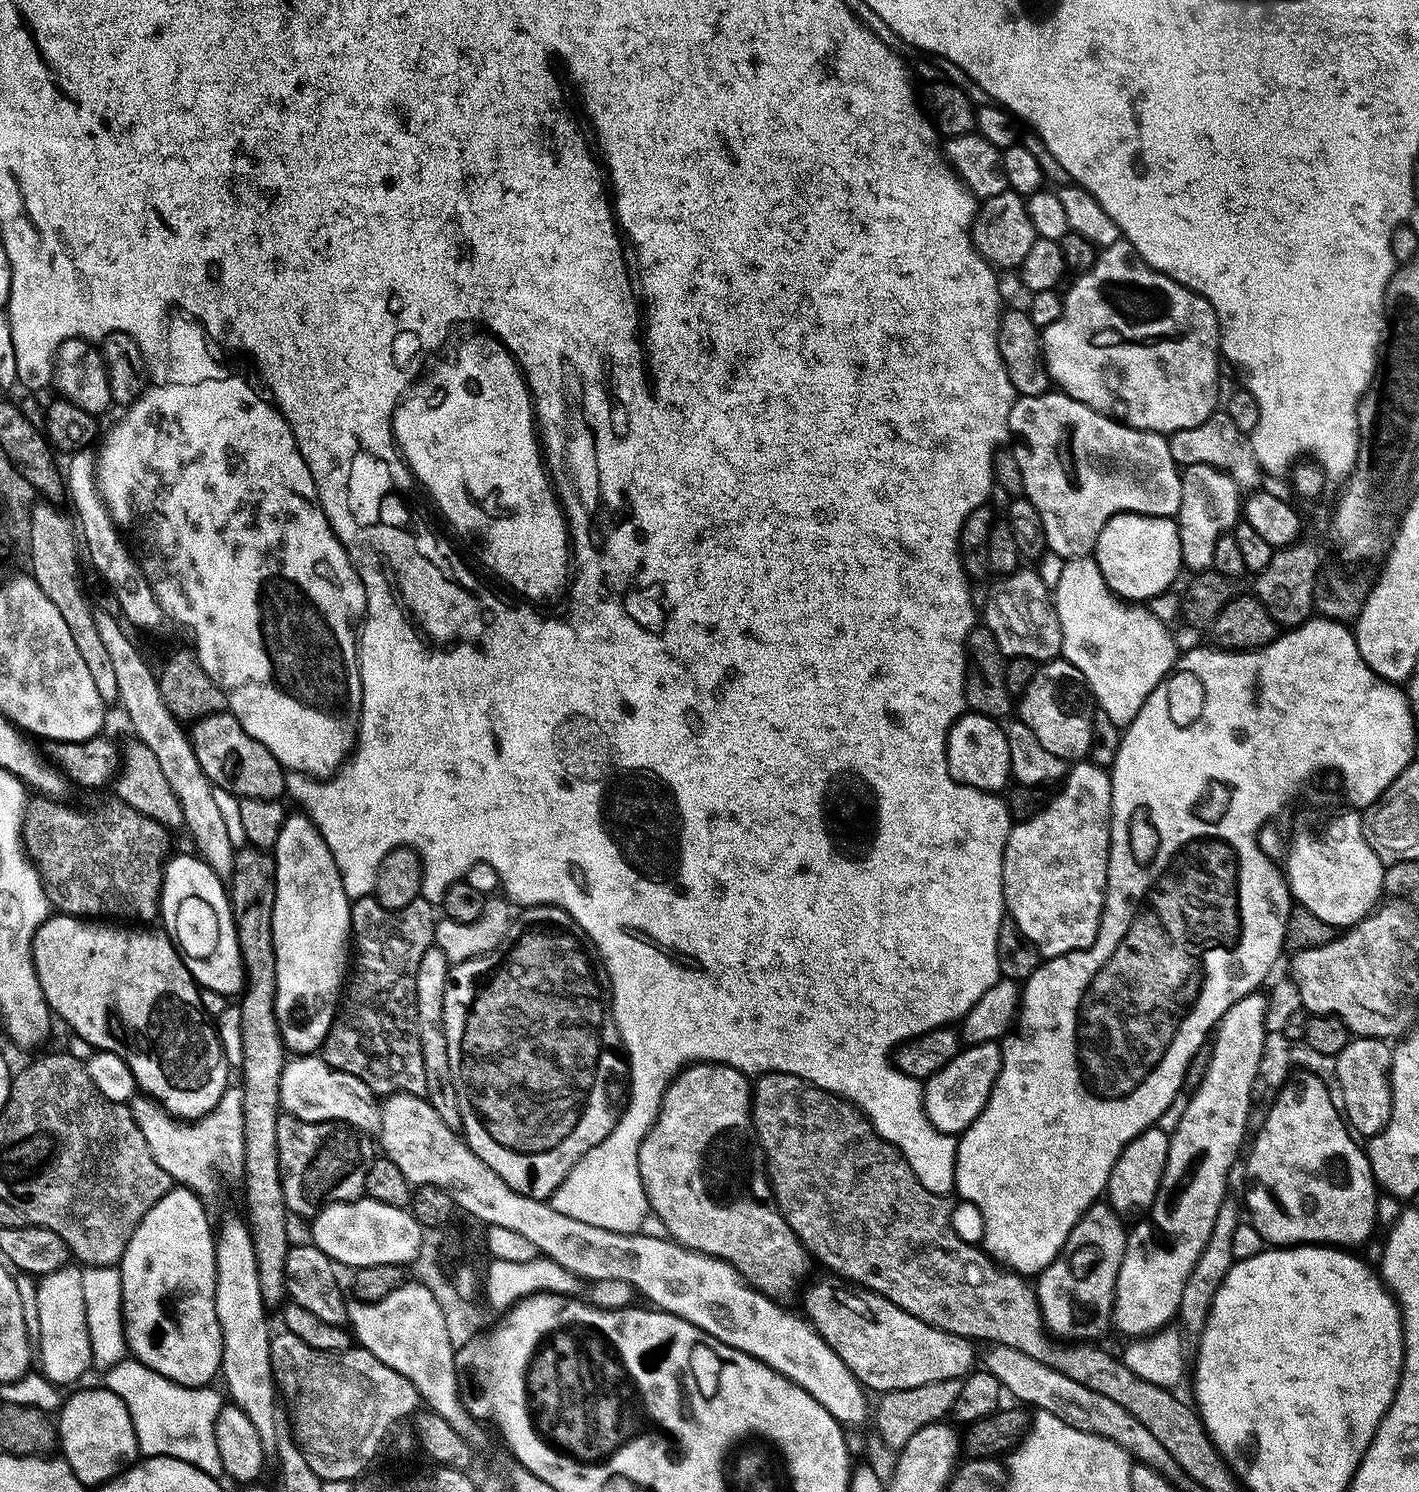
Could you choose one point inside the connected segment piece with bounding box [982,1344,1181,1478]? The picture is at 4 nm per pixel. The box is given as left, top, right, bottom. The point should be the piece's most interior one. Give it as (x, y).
(1029, 1382)

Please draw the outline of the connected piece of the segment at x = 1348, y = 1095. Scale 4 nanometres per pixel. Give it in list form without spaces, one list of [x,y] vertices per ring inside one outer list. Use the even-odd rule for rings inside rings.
[[[1358,1036],[1349,1039],[1348,1045],[1334,1057],[1336,1084],[1340,1087],[1338,1100],[1342,1105],[1342,1115],[1347,1127],[1357,1137],[1374,1137],[1388,1124],[1392,1113],[1390,1087],[1392,1050],[1393,1045],[1387,1040],[1375,1040],[1372,1036]]]

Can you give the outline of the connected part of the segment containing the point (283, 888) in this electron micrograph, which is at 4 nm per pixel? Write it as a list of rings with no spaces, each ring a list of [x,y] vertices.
[[[299,810],[293,812],[293,816],[285,815],[274,849],[276,1017],[285,1049],[292,1054],[312,1054],[324,1043],[346,984],[352,910],[322,834],[310,817]]]

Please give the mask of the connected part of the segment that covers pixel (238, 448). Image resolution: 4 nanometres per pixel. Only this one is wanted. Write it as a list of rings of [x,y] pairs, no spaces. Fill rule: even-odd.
[[[233,381],[223,383],[220,392],[214,392],[214,384],[212,383],[207,385],[199,384],[196,387],[145,387],[144,391],[140,393],[139,398],[121,411],[124,413],[109,426],[108,433],[105,436],[103,433],[102,439],[95,449],[96,489],[100,492],[102,502],[108,508],[110,518],[116,523],[116,527],[130,540],[132,536],[133,541],[131,540],[131,543],[133,545],[135,545],[134,543],[140,544],[141,550],[144,551],[144,560],[142,556],[142,559],[139,561],[140,569],[144,572],[144,577],[150,582],[150,590],[154,590],[154,598],[158,598],[158,606],[163,610],[165,617],[169,621],[173,620],[174,623],[181,624],[193,636],[193,645],[191,644],[191,647],[196,653],[196,660],[202,666],[202,670],[206,670],[209,678],[226,694],[226,698],[228,699],[227,711],[238,718],[238,722],[246,730],[246,734],[250,734],[258,742],[262,742],[262,746],[266,746],[266,750],[270,750],[270,754],[274,754],[274,758],[278,761],[281,768],[293,772],[305,772],[308,776],[328,778],[331,777],[332,773],[341,764],[347,761],[356,743],[356,726],[360,723],[360,699],[362,698],[358,654],[356,653],[356,642],[358,639],[357,621],[364,615],[366,592],[360,581],[359,574],[356,573],[356,567],[352,565],[352,559],[348,557],[348,552],[342,546],[342,542],[334,534],[334,530],[326,518],[324,509],[320,506],[316,495],[316,487],[314,486],[314,478],[310,474],[310,466],[306,462],[306,458],[302,458],[302,454],[298,450],[298,442],[292,433],[292,426],[288,424],[287,418],[284,417],[280,408],[269,407],[261,403],[261,400],[256,400],[256,404],[236,404],[236,402],[250,402],[250,400],[242,400],[244,392],[246,392],[244,386]]]

